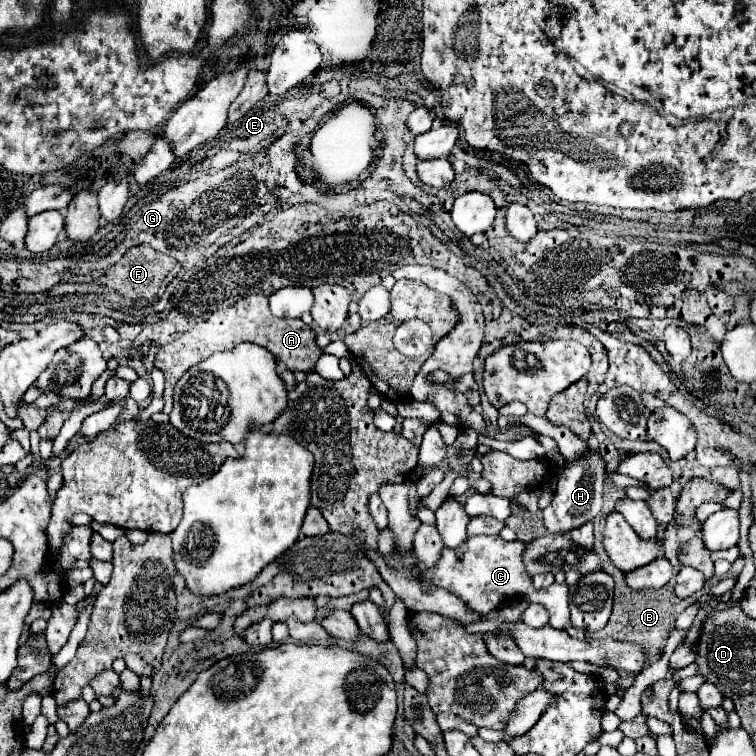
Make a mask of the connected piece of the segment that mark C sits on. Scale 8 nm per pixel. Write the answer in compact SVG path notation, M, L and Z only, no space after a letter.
M473 536L459 550L443 550L443 558L439 558L439 566L431 570L431 574L423 574L425 582L433 586L443 586L451 590L459 598L463 598L473 610L479 614L489 614L499 608L505 598L523 598L527 602L537 602L547 608L549 626L555 630L565 630L569 624L569 604L567 604L567 586L555 584L555 590L535 590L531 586L531 578L527 578L521 562L525 544L505 542L501 536Z

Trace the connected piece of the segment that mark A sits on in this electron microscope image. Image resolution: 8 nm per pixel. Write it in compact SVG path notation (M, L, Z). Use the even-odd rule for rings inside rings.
M261 294L241 298L233 306L213 312L209 320L197 322L193 326L193 330L183 334L179 340L159 348L159 352L155 356L155 366L165 374L165 392L163 392L165 408L163 408L163 412L165 414L171 412L171 408L173 408L173 386L187 368L203 362L205 358L209 358L215 352L233 350L235 344L241 344L241 342L253 342L253 344L267 348L291 372L311 372L315 368L317 358L323 354L321 348L317 348L317 344L315 344L313 330L301 318L295 318L295 320L275 318L269 310L267 298Z

